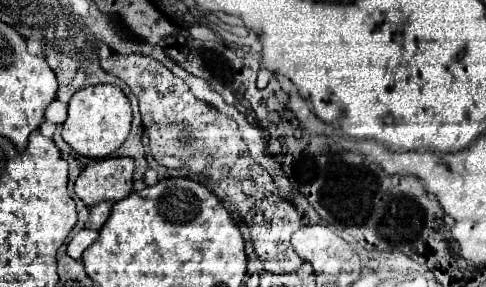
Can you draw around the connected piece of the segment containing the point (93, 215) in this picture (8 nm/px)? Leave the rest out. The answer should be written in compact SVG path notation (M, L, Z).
M104 201L104 203L98 203L98 205L90 207L90 215L88 215L88 221L86 221L84 227L98 231L106 223L106 219L110 215L110 209L112 209L110 201Z

